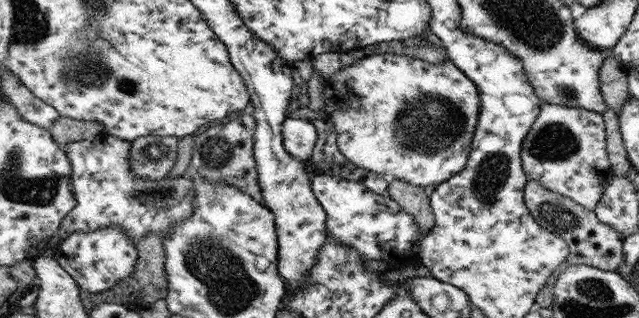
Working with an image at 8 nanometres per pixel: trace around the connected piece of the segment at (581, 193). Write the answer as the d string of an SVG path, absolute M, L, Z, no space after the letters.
M544 103L531 132L524 139L522 163L529 179L594 211L614 175L607 152L603 115L582 108Z

